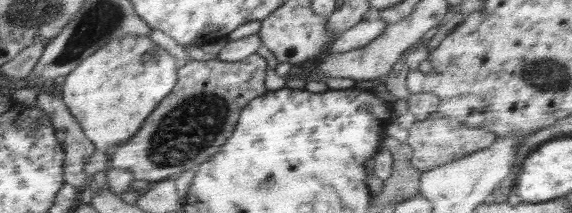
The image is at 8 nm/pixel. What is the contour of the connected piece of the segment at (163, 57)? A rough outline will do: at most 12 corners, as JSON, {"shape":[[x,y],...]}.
{"shape":[[149,36],[110,40],[60,96],[95,149],[128,142],[178,80]]}

